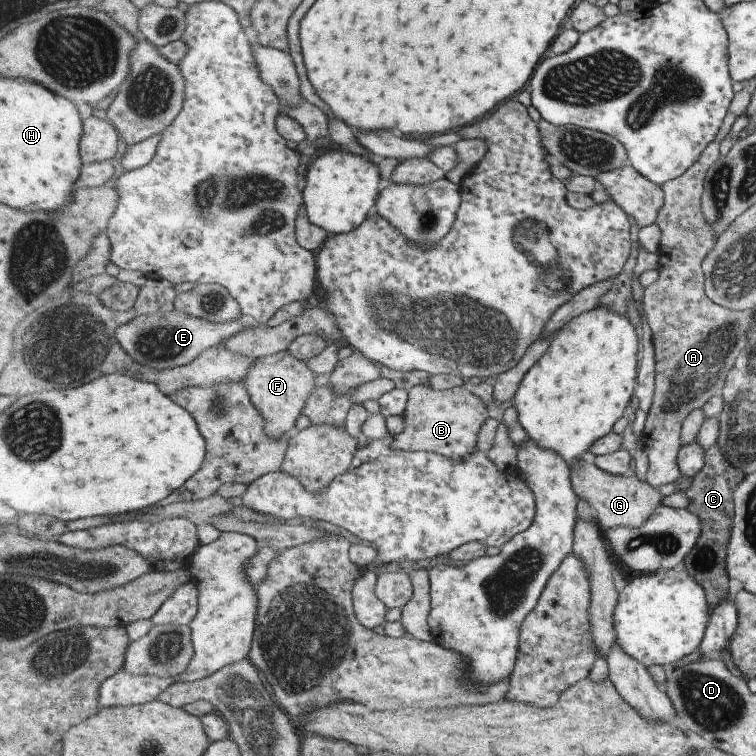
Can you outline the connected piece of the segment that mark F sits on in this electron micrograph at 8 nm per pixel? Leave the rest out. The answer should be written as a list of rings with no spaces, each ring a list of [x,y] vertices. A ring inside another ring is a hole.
[[[289,349],[261,357],[254,362],[244,380],[251,400],[265,417],[266,431],[269,436],[282,439],[287,433],[295,433],[295,422],[303,414],[307,399],[317,389],[316,375],[308,365],[308,361],[299,360],[289,352]]]

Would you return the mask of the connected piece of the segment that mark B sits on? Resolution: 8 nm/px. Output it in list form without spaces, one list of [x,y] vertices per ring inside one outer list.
[[[419,384],[409,390],[409,401],[403,416],[405,428],[396,436],[393,446],[402,451],[427,451],[455,459],[474,453],[482,426],[489,418],[486,402],[471,388],[457,386],[439,390],[431,385]]]

